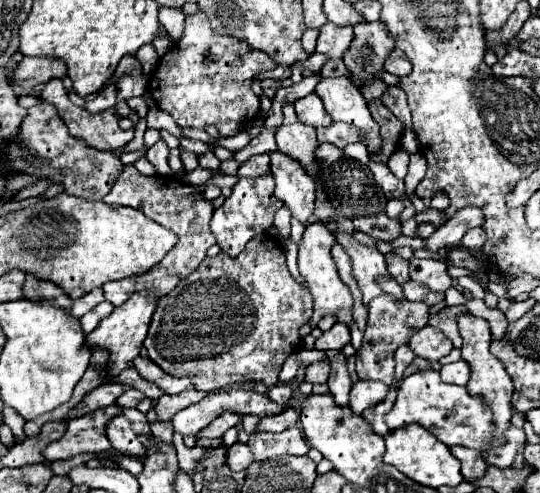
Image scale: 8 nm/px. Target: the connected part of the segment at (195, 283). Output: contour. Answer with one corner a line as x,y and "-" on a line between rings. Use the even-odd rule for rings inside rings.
255,235
235,259
227,253
201,261
185,281
161,297
145,339
149,359
175,377
193,377
195,389
211,391
237,381
263,381
267,387
277,383
285,359
299,345
299,329
311,319
313,301
309,291
299,285
287,265
281,243
269,235

